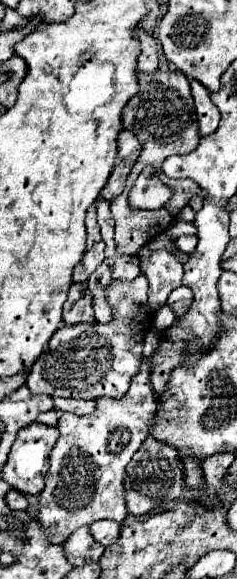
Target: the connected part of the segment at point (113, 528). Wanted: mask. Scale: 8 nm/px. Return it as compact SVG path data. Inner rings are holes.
M102 519L102 521L92 523L92 525L90 525L90 531L92 531L92 537L94 537L100 545L104 545L104 547L112 545L112 543L120 537L120 525L112 523L110 519Z

